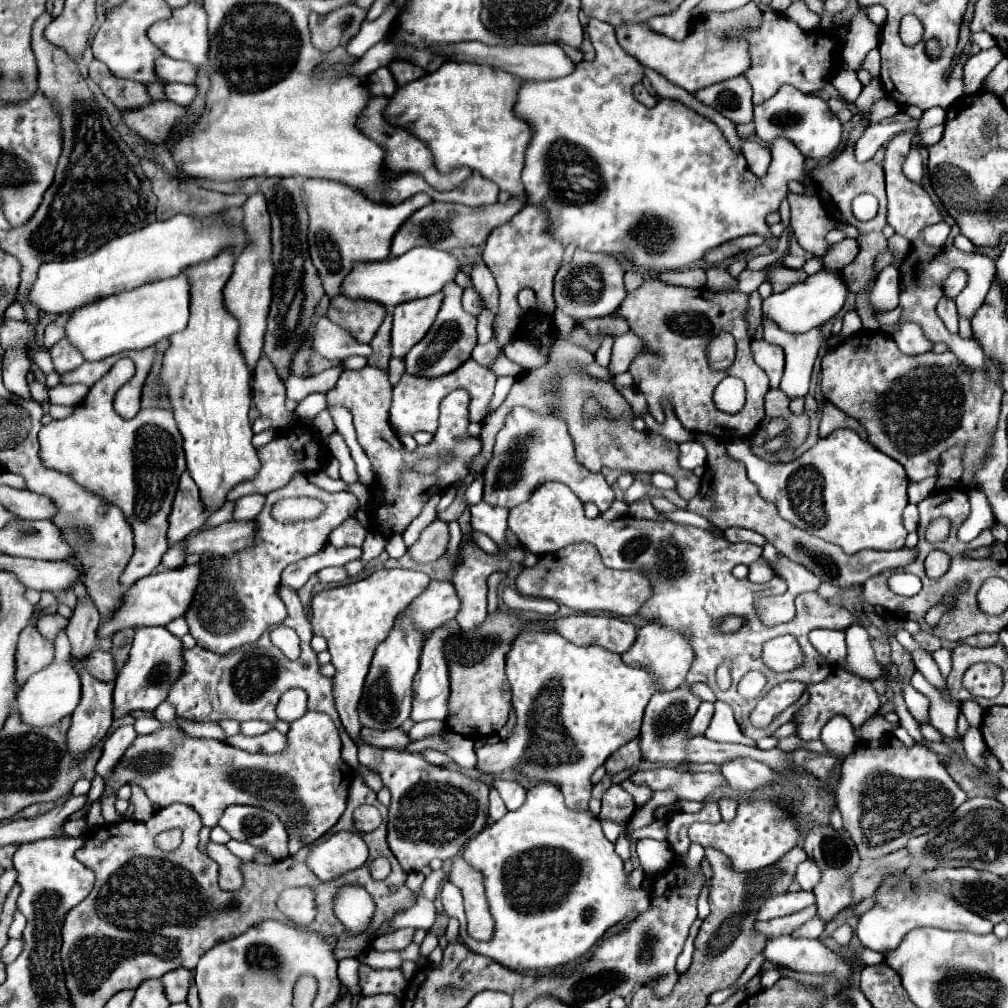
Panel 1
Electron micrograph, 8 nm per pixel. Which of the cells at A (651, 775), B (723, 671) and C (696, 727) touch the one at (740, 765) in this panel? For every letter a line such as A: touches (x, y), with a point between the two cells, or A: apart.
A: touches (723, 776)
B: apart
C: apart

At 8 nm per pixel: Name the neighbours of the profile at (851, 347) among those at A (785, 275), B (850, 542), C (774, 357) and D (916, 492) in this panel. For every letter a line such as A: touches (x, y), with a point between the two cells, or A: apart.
A: apart
B: touches (890, 457)
C: apart
D: touches (923, 479)

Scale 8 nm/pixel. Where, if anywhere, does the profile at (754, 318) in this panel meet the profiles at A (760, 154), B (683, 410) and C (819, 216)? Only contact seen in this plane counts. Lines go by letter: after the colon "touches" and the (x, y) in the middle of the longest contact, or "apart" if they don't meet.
A: apart
B: touches (745, 319)
C: apart

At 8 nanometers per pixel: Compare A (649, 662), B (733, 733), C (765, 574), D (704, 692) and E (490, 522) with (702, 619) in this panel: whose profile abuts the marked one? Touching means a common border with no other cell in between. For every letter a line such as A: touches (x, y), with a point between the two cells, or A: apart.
A: touches (687, 640)
B: touches (735, 720)
C: touches (756, 582)
D: touches (707, 684)
E: touches (506, 520)

